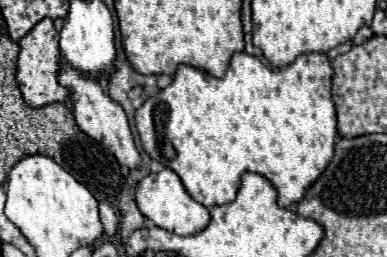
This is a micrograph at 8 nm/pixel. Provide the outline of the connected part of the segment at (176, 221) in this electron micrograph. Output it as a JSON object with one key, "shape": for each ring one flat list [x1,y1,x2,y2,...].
{"shape":[[165,168,161,170,159,174,149,174,145,176,139,186,137,186,137,206,139,210,143,212,143,216,147,216,151,222,155,222,159,228,165,228,169,232,175,232,179,236,189,236,189,234,197,234,201,232,203,228,209,226,211,222,211,214,209,214,209,208,205,208,203,204,195,202,181,178,171,170,171,168]]}

